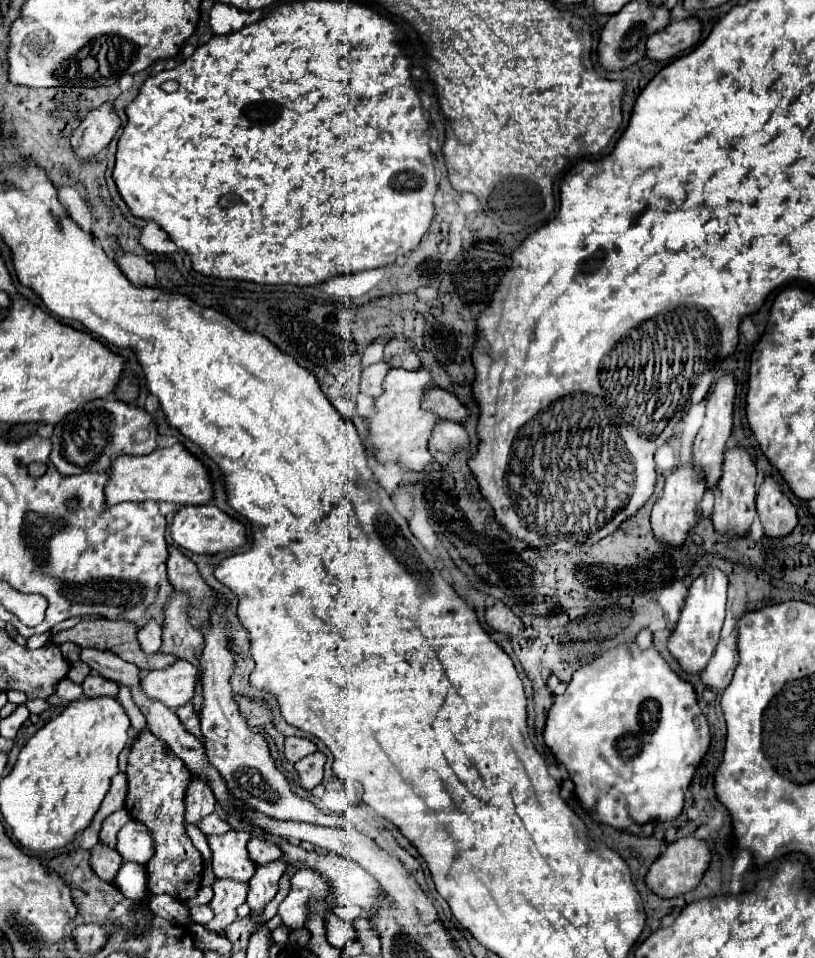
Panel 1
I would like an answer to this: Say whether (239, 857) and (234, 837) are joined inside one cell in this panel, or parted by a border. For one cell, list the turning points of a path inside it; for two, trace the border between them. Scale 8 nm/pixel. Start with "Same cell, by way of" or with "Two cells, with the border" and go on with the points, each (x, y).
Same cell, by way of (235, 847)

